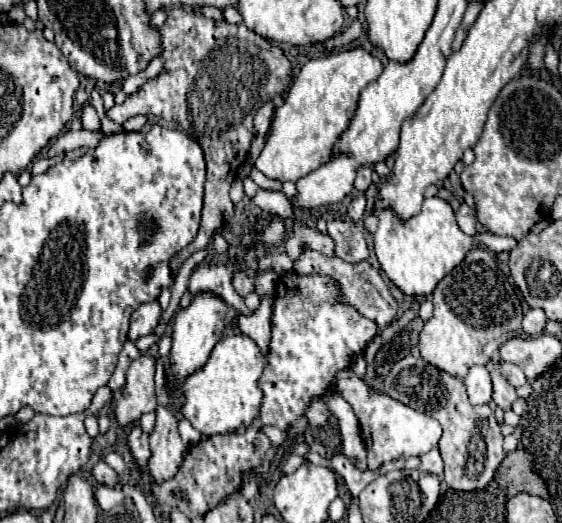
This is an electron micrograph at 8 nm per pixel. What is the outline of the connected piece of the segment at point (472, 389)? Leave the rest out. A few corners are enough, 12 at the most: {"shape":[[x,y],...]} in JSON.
{"shape":[[484,366],[464,378],[470,404],[488,404],[492,380]]}

